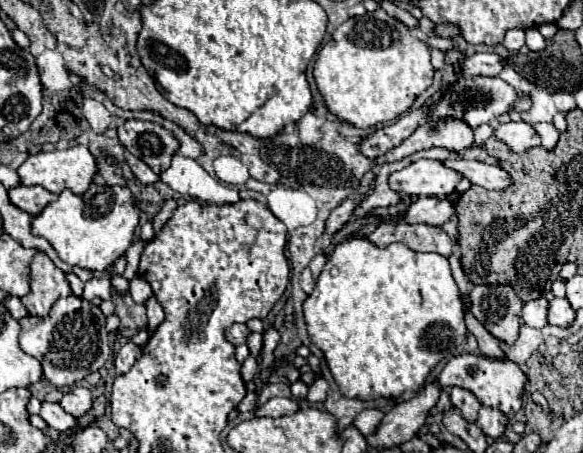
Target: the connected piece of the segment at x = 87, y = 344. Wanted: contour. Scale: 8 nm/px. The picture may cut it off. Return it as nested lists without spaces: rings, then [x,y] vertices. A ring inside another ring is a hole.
[[[73,294],[59,298],[45,318],[25,316],[19,320],[19,326],[21,350],[41,362],[43,378],[53,388],[73,386],[81,382],[87,374],[99,370],[113,356],[103,312],[99,310],[99,306]]]

